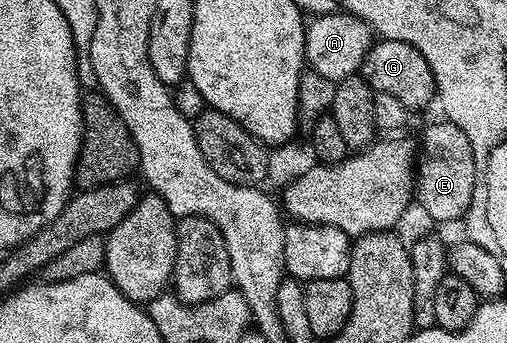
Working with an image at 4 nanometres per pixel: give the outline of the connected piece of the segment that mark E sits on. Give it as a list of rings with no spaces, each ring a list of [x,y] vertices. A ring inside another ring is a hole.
[[[440,119],[425,129],[425,158],[420,158],[415,169],[415,201],[433,221],[457,221],[469,209],[473,201],[473,192],[479,189],[479,161],[473,156],[473,148],[467,135],[455,123]]]

